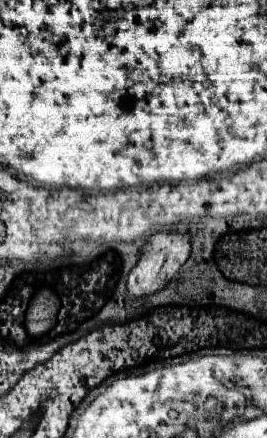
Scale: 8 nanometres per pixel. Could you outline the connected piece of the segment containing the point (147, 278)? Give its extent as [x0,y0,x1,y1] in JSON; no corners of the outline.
[127,232,189,298]

